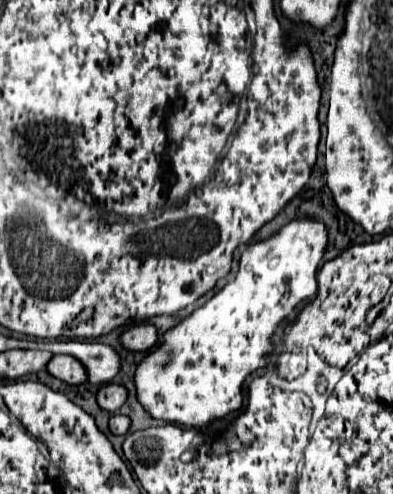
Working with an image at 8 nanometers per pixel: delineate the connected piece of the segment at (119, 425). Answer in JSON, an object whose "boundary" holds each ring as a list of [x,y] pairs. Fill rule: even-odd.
{"boundary":[[[115,414],[115,416],[111,416],[111,420],[109,420],[109,428],[111,428],[111,432],[113,432],[113,434],[127,434],[129,426],[131,426],[129,416]]]}

